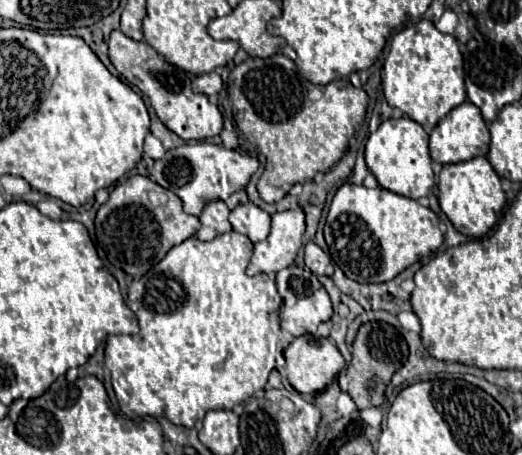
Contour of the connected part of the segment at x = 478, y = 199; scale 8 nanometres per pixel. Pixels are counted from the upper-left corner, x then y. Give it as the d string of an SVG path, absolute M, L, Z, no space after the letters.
M476 156L458 164L446 164L438 180L438 200L442 212L448 216L452 226L466 236L476 238L488 234L496 226L506 206L506 196L500 186L500 178L486 156Z

